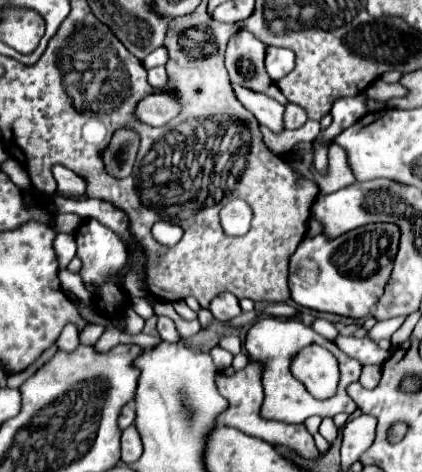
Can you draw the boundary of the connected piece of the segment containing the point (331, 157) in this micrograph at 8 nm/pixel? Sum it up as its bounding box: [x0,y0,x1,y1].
[311,144,355,194]

